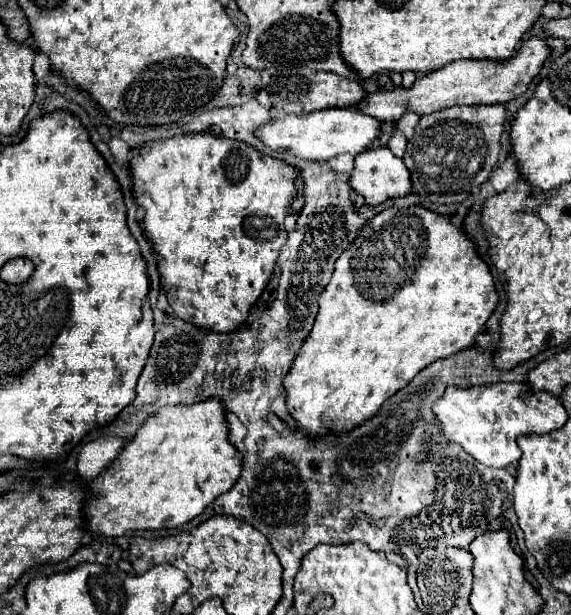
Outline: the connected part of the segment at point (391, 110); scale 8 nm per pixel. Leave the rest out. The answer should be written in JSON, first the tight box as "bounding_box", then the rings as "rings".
{"bounding_box":[358,36,552,122],"rings":[[[530,36],[528,40],[522,42],[518,52],[508,60],[456,60],[440,70],[428,72],[426,76],[418,78],[410,90],[394,88],[388,92],[368,94],[358,104],[358,108],[370,116],[376,116],[380,122],[390,122],[390,120],[398,120],[408,110],[408,106],[418,116],[424,116],[454,104],[464,104],[464,106],[504,104],[526,92],[528,84],[538,76],[550,52],[552,48],[548,46],[546,38]]]}

